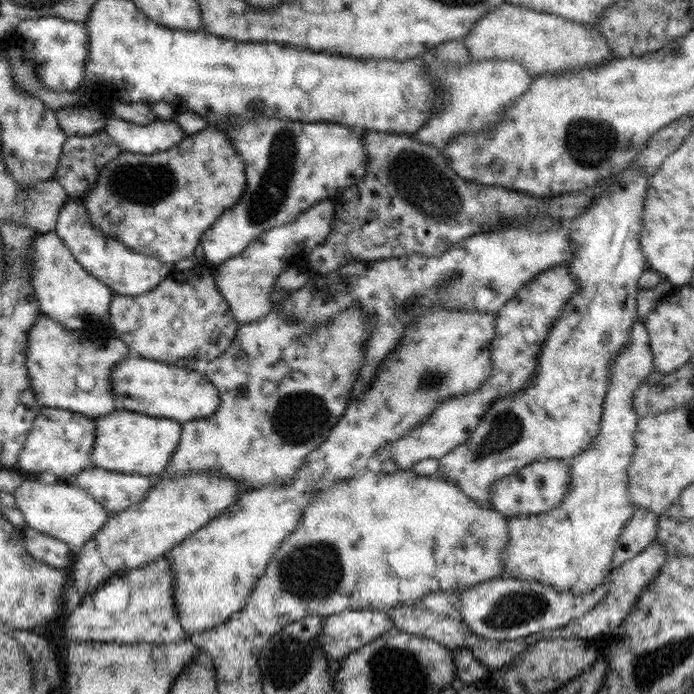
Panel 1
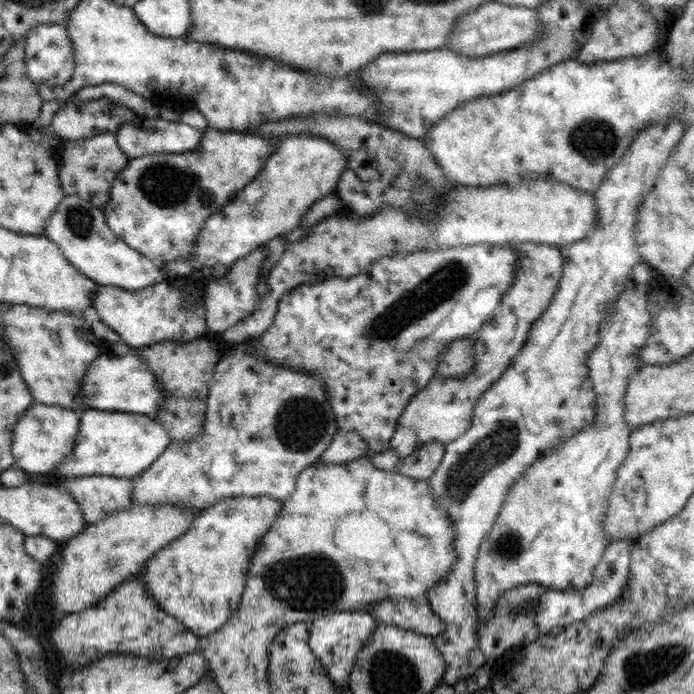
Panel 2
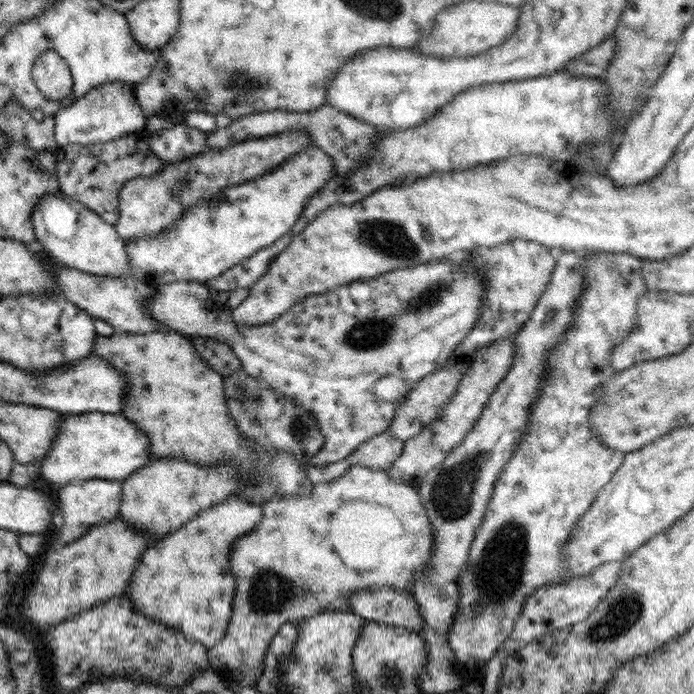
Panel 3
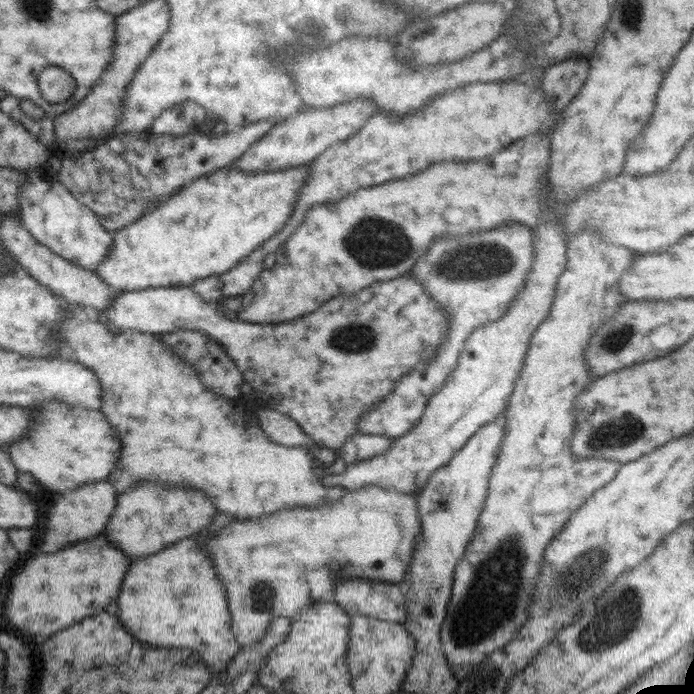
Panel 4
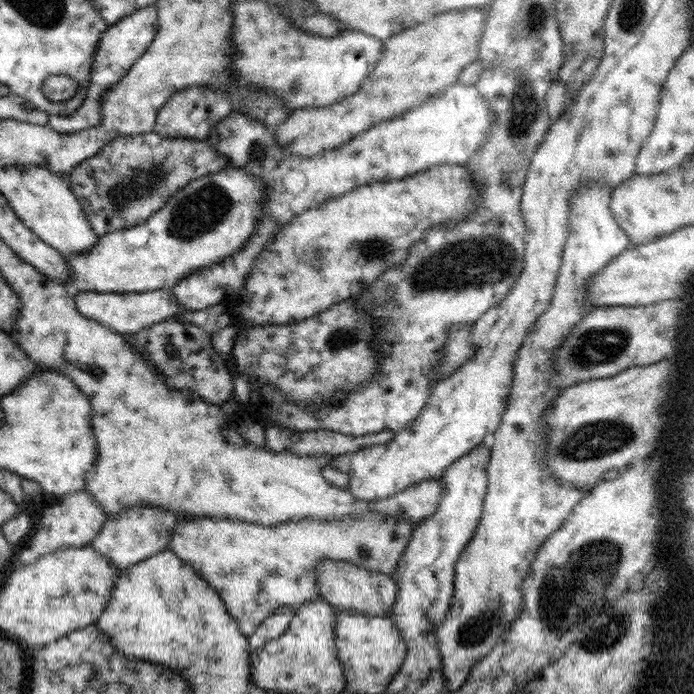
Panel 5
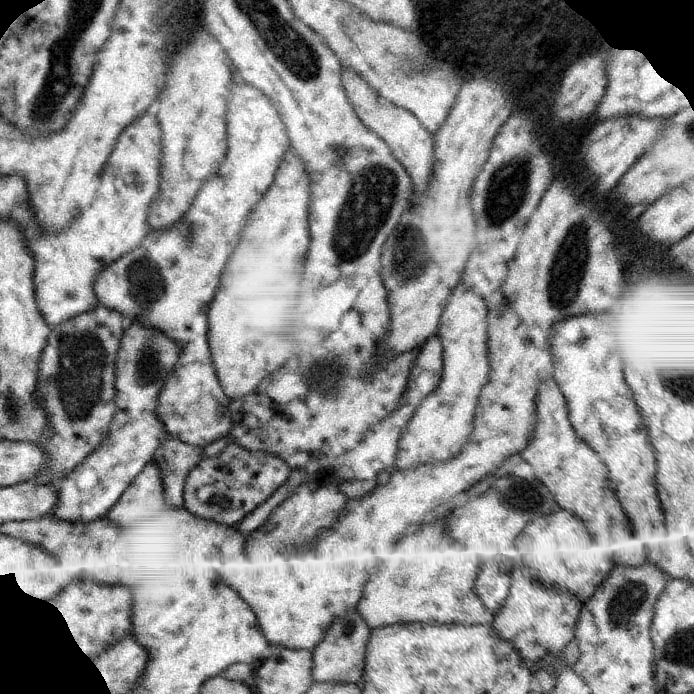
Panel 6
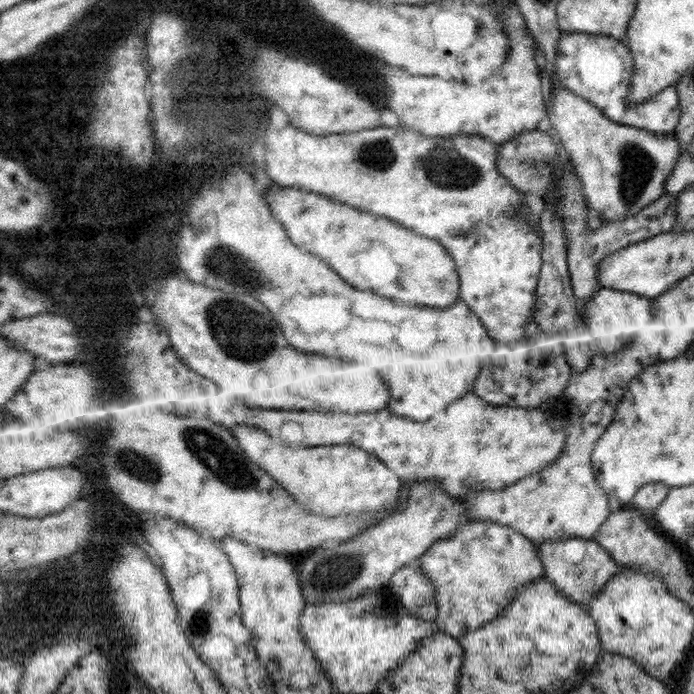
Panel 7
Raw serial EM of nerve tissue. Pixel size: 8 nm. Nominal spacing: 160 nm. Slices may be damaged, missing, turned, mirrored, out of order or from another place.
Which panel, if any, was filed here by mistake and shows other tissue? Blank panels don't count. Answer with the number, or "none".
none

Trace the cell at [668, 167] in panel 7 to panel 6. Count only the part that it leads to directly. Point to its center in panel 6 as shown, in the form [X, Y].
[12, 413]

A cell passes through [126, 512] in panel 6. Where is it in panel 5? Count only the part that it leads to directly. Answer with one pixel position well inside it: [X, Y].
[125, 313]

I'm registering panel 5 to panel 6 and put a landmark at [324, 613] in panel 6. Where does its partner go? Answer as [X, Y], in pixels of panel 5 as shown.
[137, 514]

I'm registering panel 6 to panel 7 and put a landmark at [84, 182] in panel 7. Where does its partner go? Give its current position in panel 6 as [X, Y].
[413, 42]

